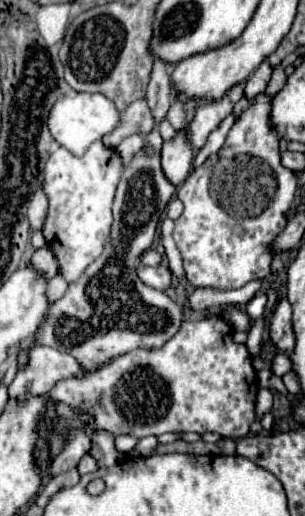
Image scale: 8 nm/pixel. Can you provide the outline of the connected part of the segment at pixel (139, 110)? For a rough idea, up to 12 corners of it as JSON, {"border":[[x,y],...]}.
{"border":[[147,98],[133,102],[121,116],[121,126],[103,138],[117,148],[133,132],[147,134],[155,118]]}

